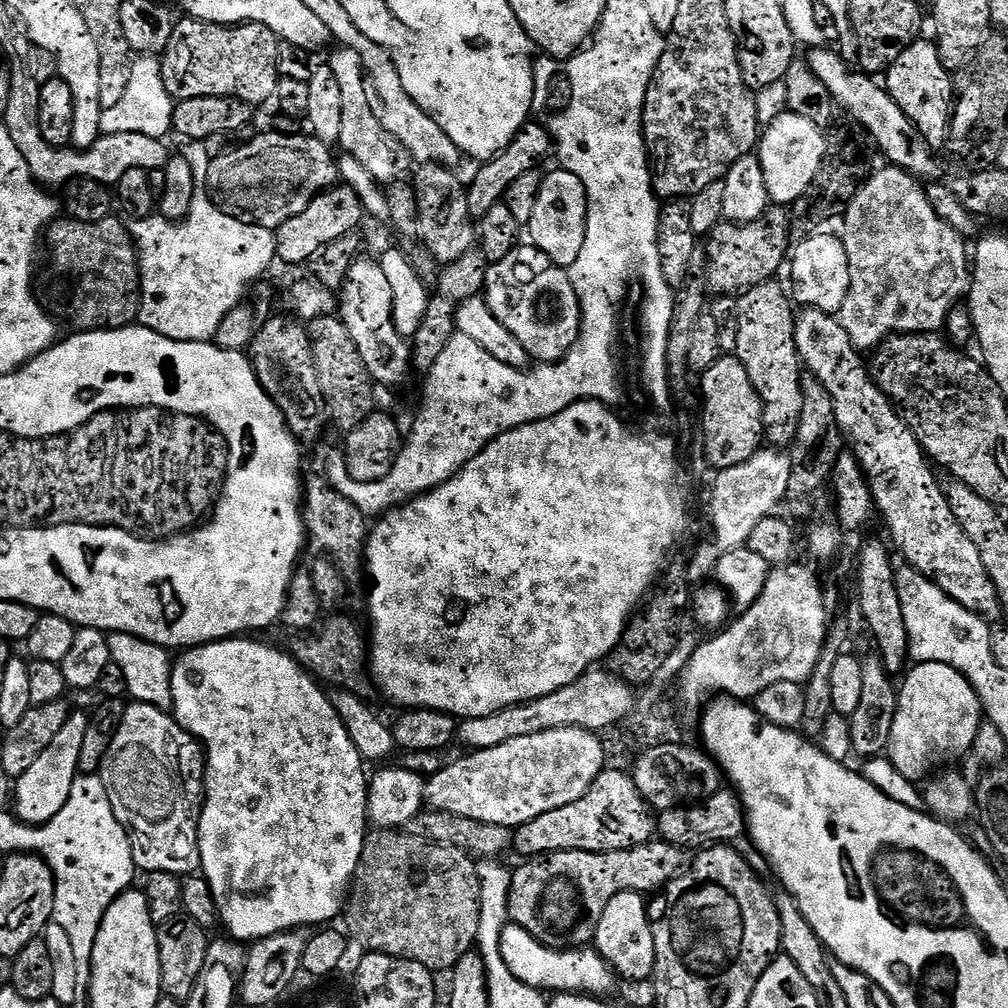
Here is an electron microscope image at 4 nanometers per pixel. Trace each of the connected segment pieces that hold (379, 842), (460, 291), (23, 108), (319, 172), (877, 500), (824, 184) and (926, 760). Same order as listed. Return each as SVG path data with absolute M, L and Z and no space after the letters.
M372 830L364 838L364 849L362 858L356 867L356 878L352 881L350 895L346 901L346 911L342 920L348 923L346 932L353 941L356 940L368 952L381 952L387 956L397 956L403 960L413 960L422 966L432 969L433 973L440 974L440 971L451 970L460 959L469 955L476 944L476 935L479 928L480 912L480 881L475 873L476 860L469 856L463 848L435 844L422 836L413 836L404 830Z
M479 250L467 252L465 256L458 258L458 262L443 265L438 276L440 282L436 288L434 286L434 295L428 301L426 318L422 322L422 326L418 326L416 335L410 344L412 359L417 369L432 368L438 354L442 354L442 350L446 350L446 342L450 342L450 338L457 335L456 311L460 309L465 300L483 293L488 266L488 260Z
M23 63L11 65L12 81L10 82L10 102L2 113L2 123L10 130L10 138L14 138L14 146L22 150L22 158L26 158L26 166L30 166L32 175L41 185L61 184L67 186L73 180L97 180L103 184L114 186L129 170L147 168L163 169L170 159L170 151L161 138L150 138L146 134L130 134L129 132L110 132L101 135L98 143L92 148L77 150L71 146L55 148L42 138L42 130L38 122L40 109L40 84L30 78L27 67Z
M268 132L265 136L260 136L260 134L253 135L252 139L239 145L233 146L228 149L227 152L223 152L220 156L212 157L210 162L210 174L208 175L208 189L212 196L215 197L217 201L229 213L235 214L237 217L243 218L253 224L262 226L263 228L278 229L281 228L286 222L290 222L290 218L294 218L296 214L302 214L302 210L306 210L306 206L310 206L310 202L315 196L319 196L321 192L328 191L329 188L333 187L338 180L337 171L337 157L334 155L332 157L333 149L329 145L324 144L322 141L316 139L315 136L311 134L305 134L305 136L283 136L280 132Z
M804 308L796 318L796 349L800 355L801 365L811 375L817 376L830 390L830 398L834 402L836 411L836 428L844 431L853 440L851 451L864 469L868 478L868 486L872 489L874 508L877 513L884 515L888 523L888 532L892 535L891 543L896 543L895 551L905 556L907 563L917 572L923 572L954 602L966 606L966 610L975 612L977 616L985 618L999 617L1000 599L998 590L986 572L986 565L982 562L982 554L978 554L978 546L970 542L966 530L954 518L954 510L950 510L950 502L946 498L941 481L936 481L932 473L933 465L918 442L918 438L908 429L908 424L895 404L888 399L882 389L872 381L872 373L866 360L850 342L850 334L840 325L835 315L823 312L817 308Z
M855 122L837 123L827 129L826 139L828 149L824 155L824 161L820 167L820 173L814 178L814 182L796 200L790 208L790 236L793 241L807 240L815 236L832 219L837 219L838 210L848 207L858 194L858 190L874 171L872 159L878 156L878 149L872 142L872 137L861 124Z
M916 664L907 669L904 678L904 684L902 680L898 688L898 710L894 714L894 730L886 756L898 774L920 782L920 779L931 777L941 766L951 765L948 764L951 760L960 762L971 753L985 719L984 706L971 681L949 664Z

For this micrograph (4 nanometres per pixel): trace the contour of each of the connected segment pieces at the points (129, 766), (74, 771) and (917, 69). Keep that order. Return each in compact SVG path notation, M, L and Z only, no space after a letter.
M132 702L124 709L122 726L110 742L110 750L104 759L102 779L110 806L120 825L128 831L132 842L132 857L141 873L169 872L181 878L196 874L200 867L200 825L197 813L192 812L192 804L184 793L184 776L180 773L180 743L186 739L186 733L176 723L175 715L165 709L149 704Z
M86 712L69 713L66 724L53 742L50 742L50 746L42 752L37 762L22 776L17 777L14 784L14 812L21 823L44 824L52 820L69 800L70 790L80 774L82 743L85 741L89 722L90 718Z
M931 39L915 40L906 51L898 54L898 58L888 68L886 87L888 93L898 102L898 106L914 122L914 126L926 138L928 145L934 150L947 145L950 140L950 125L954 103L948 99L948 80L945 80L946 69L942 66L940 55Z

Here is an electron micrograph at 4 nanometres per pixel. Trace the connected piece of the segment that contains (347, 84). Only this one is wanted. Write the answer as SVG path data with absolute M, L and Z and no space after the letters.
M337 47L335 51L326 60L326 66L334 70L338 86L342 89L342 134L339 147L344 148L347 155L356 158L381 186L405 179L413 171L414 161L406 146L402 146L402 142L398 142L398 138L394 138L394 134L387 132L382 122L378 122L368 101L370 89L364 75L362 58L358 58L358 54L354 54L354 50L349 48Z

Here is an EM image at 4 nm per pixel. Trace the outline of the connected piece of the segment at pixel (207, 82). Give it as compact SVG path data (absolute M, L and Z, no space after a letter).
M184 18L179 21L174 30L174 34L170 38L170 46L165 50L162 57L160 69L162 70L162 78L166 82L166 90L172 96L173 101L185 100L186 98L214 98L215 96L237 96L242 102L253 106L259 106L273 99L276 95L276 88L280 85L282 79L280 69L278 68L278 50L282 41L280 37L275 36L273 32L266 26L261 24L207 24L201 20L193 20Z

